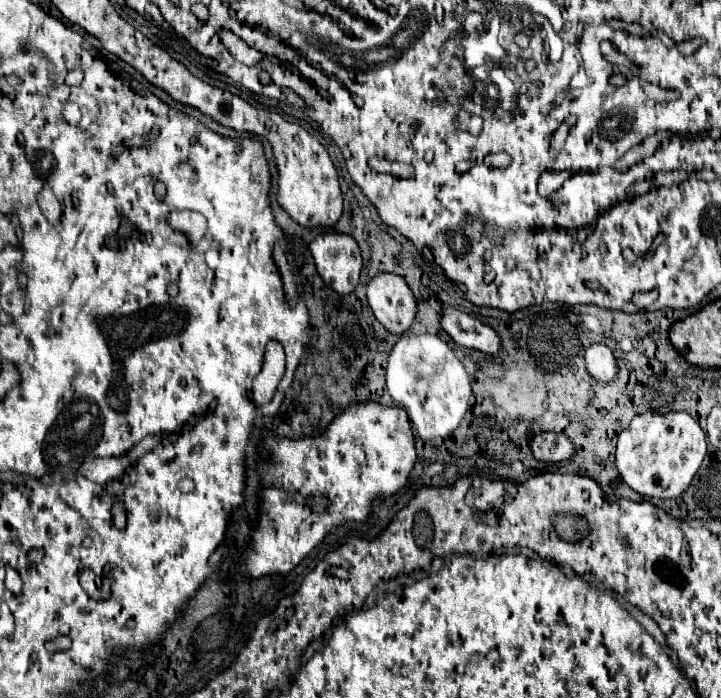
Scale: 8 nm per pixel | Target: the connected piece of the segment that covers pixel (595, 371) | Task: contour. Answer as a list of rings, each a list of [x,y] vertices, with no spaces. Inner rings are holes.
[[[601,343],[591,345],[585,351],[585,363],[587,363],[589,373],[601,383],[613,381],[613,377],[617,373],[617,361],[615,361],[611,349],[607,345],[601,345]]]

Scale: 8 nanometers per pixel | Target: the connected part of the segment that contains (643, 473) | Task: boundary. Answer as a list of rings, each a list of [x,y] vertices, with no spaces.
[[[645,411],[637,415],[627,429],[619,433],[615,447],[615,465],[621,479],[645,497],[671,499],[679,497],[699,471],[703,463],[705,437],[701,425],[685,411],[671,411],[665,415]]]

